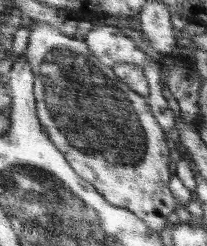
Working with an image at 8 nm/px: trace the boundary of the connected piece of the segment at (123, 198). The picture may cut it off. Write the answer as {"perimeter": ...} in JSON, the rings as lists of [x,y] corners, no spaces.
{"perimeter":[[[32,22],[29,40],[24,54],[31,65],[35,83],[35,108],[39,121],[48,130],[48,136],[66,154],[71,168],[86,180],[113,205],[119,205],[136,213],[149,226],[152,214],[164,216],[164,196],[168,210],[180,208],[180,202],[168,192],[164,194],[164,166],[168,166],[168,144],[162,125],[151,112],[147,98],[119,80],[112,67],[91,53],[90,46],[82,37],[68,37],[50,24]]]}

